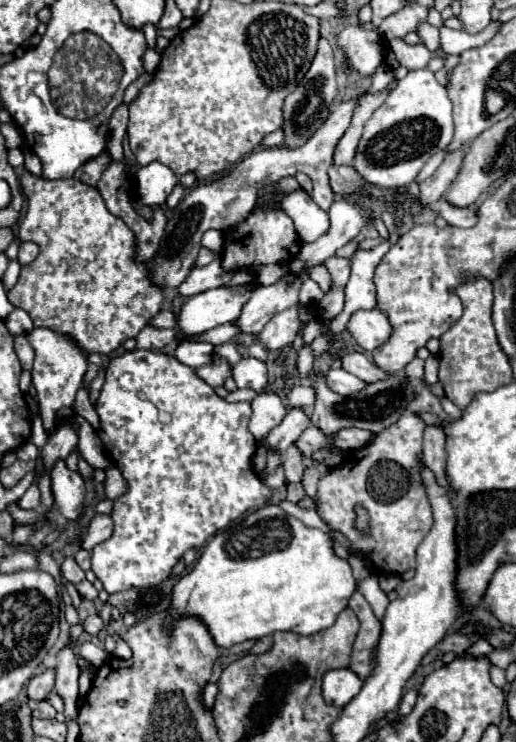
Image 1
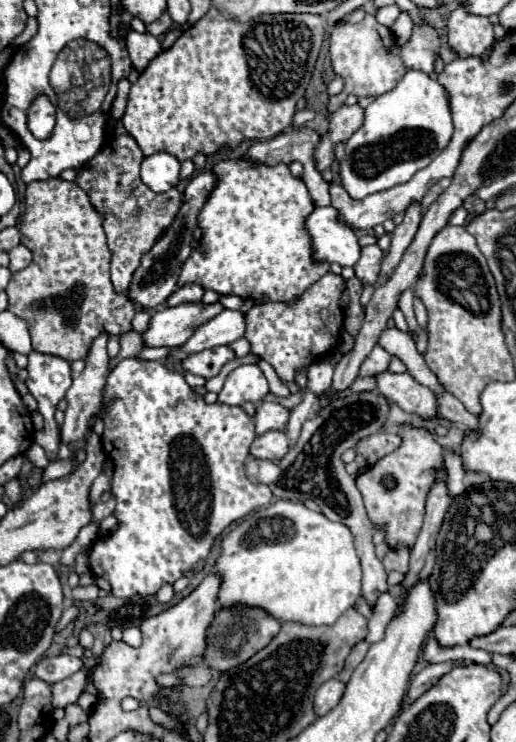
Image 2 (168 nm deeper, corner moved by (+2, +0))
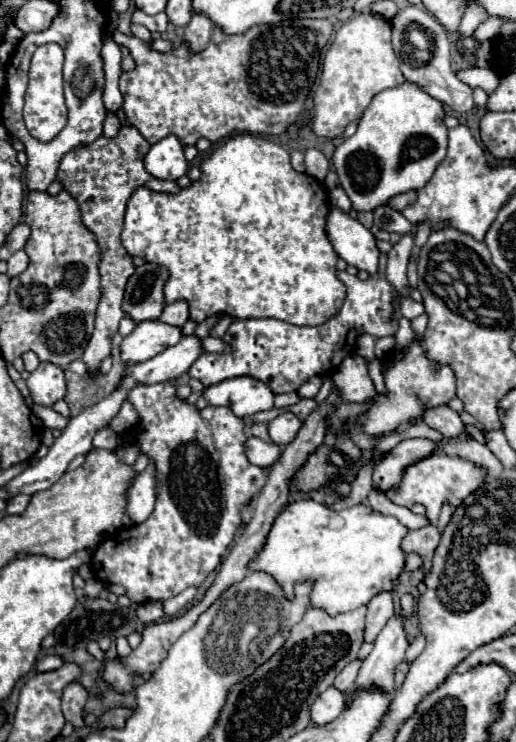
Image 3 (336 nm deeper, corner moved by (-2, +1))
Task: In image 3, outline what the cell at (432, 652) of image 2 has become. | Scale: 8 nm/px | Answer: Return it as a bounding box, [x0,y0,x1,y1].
[406,634,424,662]

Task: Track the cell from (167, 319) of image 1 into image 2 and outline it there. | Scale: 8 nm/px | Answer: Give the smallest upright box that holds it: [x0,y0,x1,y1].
[132,309,150,333]

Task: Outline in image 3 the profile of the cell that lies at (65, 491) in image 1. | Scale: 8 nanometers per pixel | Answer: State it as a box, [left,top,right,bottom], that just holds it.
[26,362,66,406]

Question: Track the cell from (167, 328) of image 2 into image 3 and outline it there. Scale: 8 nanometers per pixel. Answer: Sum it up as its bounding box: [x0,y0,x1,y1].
[120,320,182,364]

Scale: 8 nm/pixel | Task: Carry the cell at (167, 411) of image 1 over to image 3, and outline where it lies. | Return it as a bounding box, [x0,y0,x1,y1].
[90,382,266,604]

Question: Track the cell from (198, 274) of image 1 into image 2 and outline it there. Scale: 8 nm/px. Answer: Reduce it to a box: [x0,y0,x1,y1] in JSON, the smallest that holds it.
[166,283,204,307]

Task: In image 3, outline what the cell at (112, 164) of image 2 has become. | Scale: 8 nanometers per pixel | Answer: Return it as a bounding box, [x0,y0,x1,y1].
[56,126,178,372]

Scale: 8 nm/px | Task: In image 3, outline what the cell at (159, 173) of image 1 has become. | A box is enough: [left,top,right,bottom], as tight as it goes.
[144,134,188,180]

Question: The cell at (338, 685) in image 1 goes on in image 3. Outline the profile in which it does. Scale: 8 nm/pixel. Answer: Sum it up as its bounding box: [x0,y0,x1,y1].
[310,686,344,726]

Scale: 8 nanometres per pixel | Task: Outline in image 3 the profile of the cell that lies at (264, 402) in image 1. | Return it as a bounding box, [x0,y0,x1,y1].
[268,412,302,446]

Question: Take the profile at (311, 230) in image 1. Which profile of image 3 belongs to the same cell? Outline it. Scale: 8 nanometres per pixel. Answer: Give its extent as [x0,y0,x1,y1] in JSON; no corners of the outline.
[326,206,380,276]

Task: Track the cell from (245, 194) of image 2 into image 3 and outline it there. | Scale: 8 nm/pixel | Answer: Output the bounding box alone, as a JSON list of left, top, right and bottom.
[122,134,346,326]

